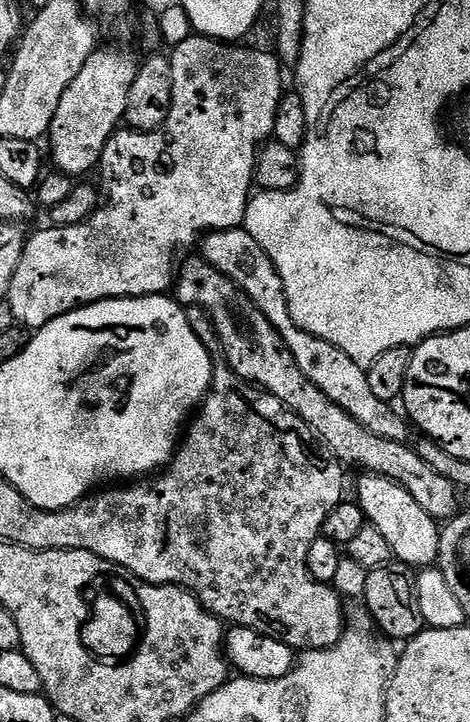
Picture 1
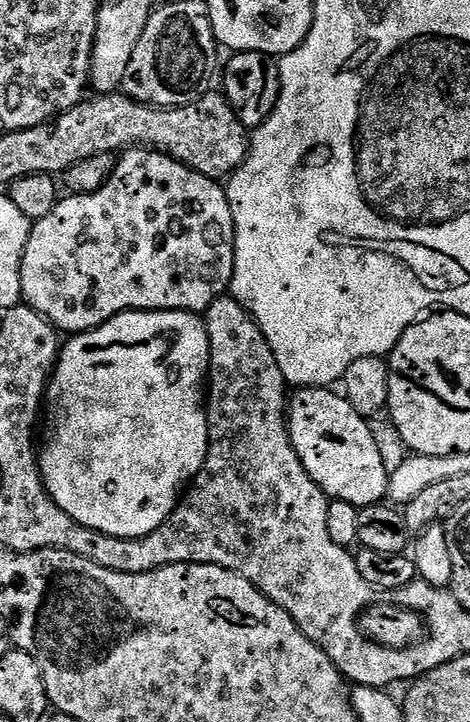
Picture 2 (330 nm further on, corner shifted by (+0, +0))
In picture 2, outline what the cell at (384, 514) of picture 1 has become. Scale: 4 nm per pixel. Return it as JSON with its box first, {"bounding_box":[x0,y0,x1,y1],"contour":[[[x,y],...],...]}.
{"bounding_box":[287,387,390,508],"contour":[[[331,387],[301,388],[291,397],[287,418],[292,445],[302,466],[306,466],[306,474],[310,474],[314,482],[318,482],[318,486],[327,493],[329,499],[350,502],[351,505],[361,508],[381,503],[387,497],[390,470],[369,426],[371,423],[360,416],[341,393]]]}

